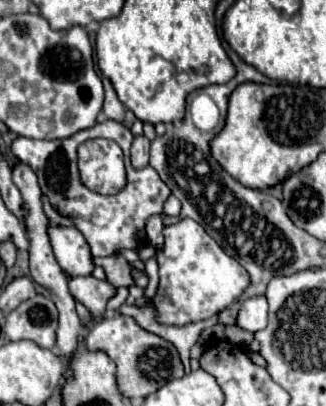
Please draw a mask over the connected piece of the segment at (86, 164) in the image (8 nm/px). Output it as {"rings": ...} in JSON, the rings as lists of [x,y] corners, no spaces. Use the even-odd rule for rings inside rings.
{"rings":[[[95,138],[79,146],[83,184],[97,194],[117,194],[127,184],[123,152],[113,140]]]}

